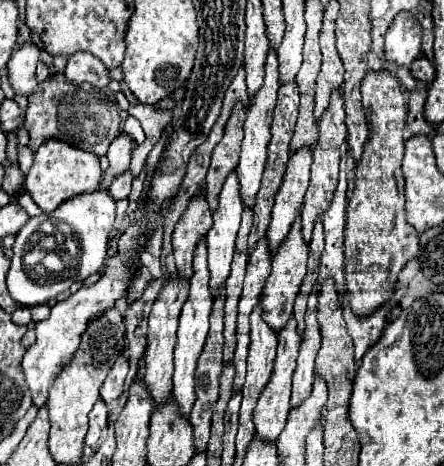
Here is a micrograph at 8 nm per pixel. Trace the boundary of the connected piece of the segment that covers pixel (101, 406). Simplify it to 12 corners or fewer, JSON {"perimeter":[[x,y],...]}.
{"perimeter":[[98,400],[90,412],[86,444],[94,448],[108,428],[108,408]]}

